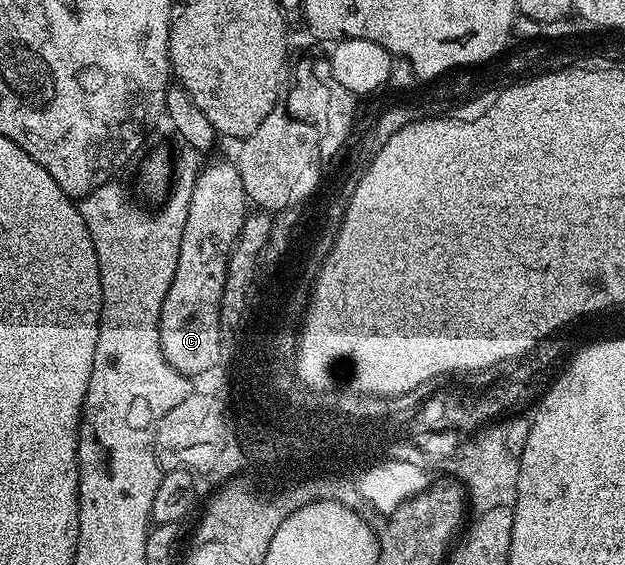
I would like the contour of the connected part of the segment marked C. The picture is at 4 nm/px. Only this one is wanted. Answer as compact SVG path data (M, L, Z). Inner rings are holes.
M235 160L212 161L201 168L194 183L194 195L190 195L190 211L186 214L186 228L182 231L182 247L178 253L178 267L160 308L160 350L164 361L191 379L220 365L220 308L226 287L228 256L236 246L238 235L244 226L244 219L250 212L250 202L242 187L242 175Z

